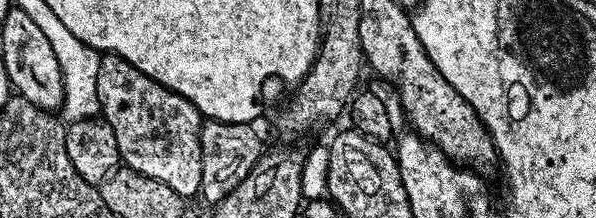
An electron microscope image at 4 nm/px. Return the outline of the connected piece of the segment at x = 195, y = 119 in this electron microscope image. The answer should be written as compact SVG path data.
M103 54L98 61L98 105L101 118L116 133L118 158L136 173L164 181L183 197L201 192L202 154L200 133L204 117L180 93L140 73L119 55Z

